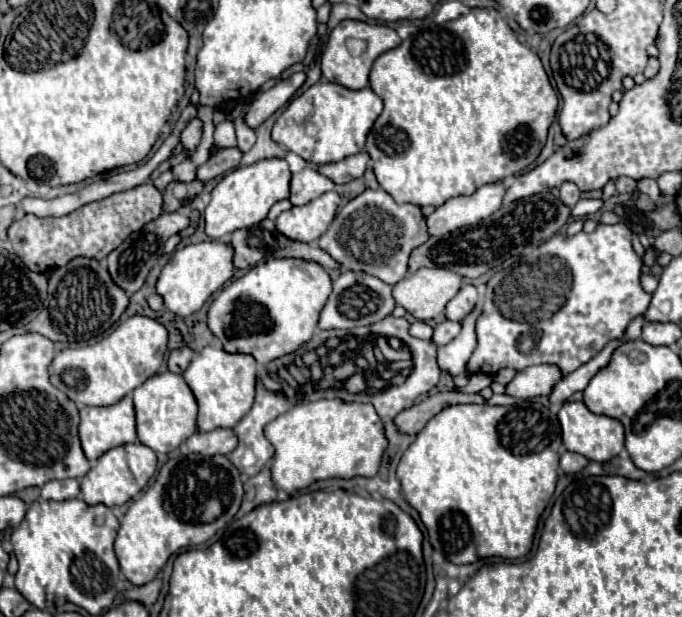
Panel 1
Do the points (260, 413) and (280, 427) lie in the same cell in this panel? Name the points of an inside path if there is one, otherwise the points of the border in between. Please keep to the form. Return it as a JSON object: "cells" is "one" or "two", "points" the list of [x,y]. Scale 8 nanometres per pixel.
{"cells":"two","points":[[271,463],[275,455],[275,447],[265,436],[265,428],[269,422],[272,422],[275,418],[289,410]]}

